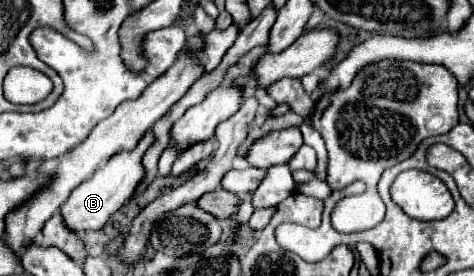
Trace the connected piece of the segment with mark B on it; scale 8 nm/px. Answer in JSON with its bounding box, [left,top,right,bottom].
[61,132,153,234]

